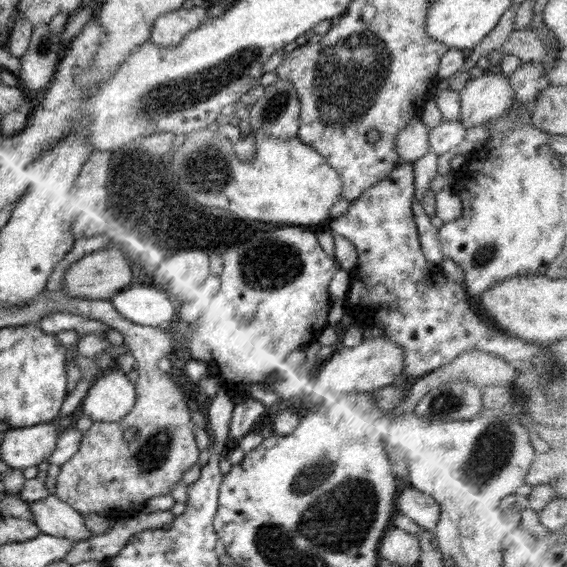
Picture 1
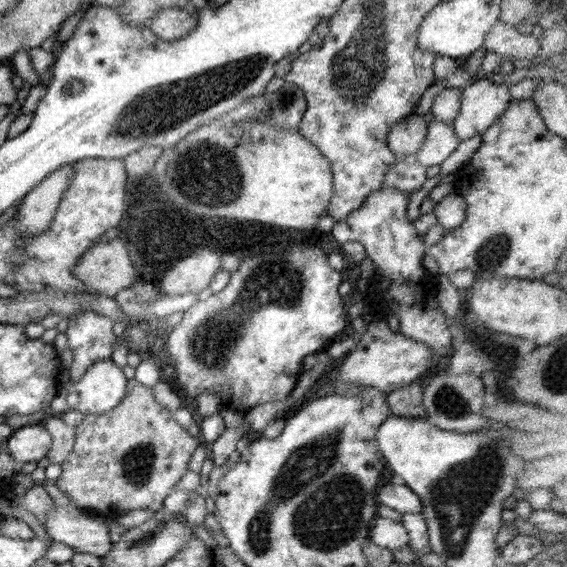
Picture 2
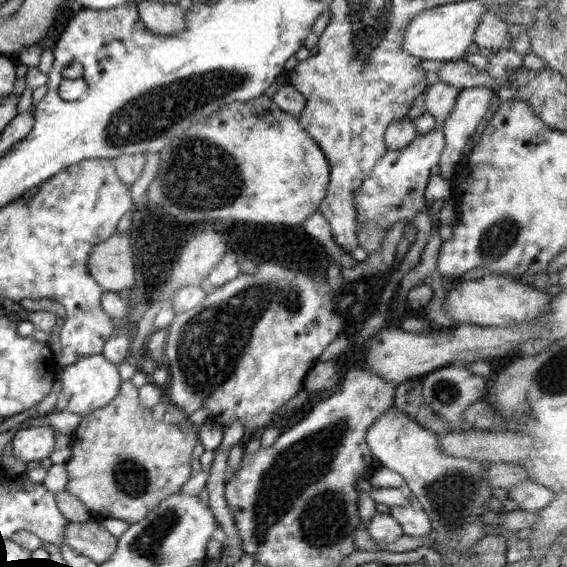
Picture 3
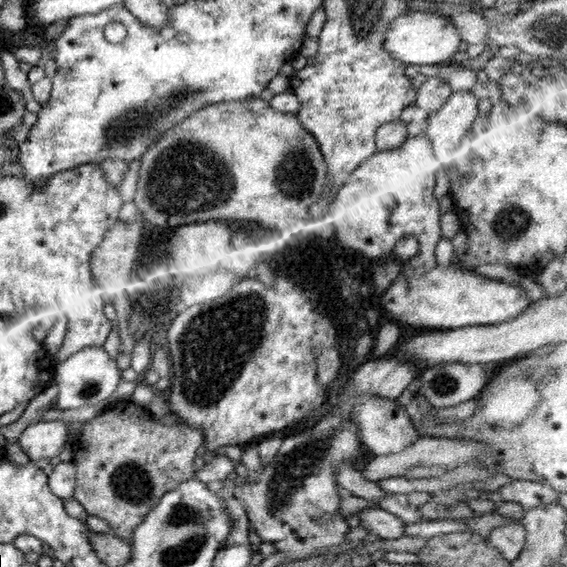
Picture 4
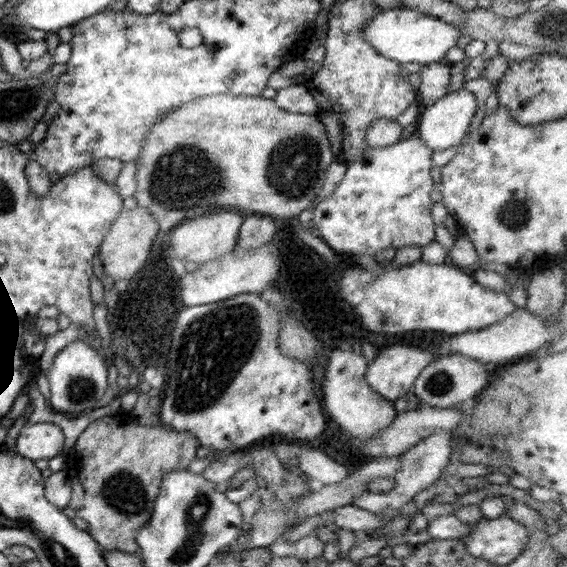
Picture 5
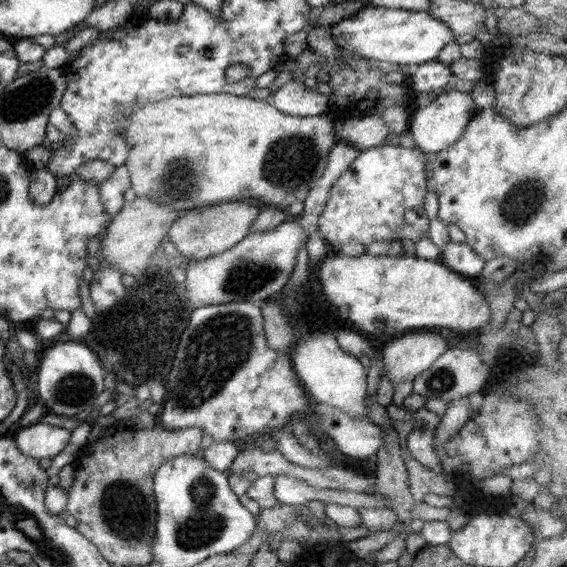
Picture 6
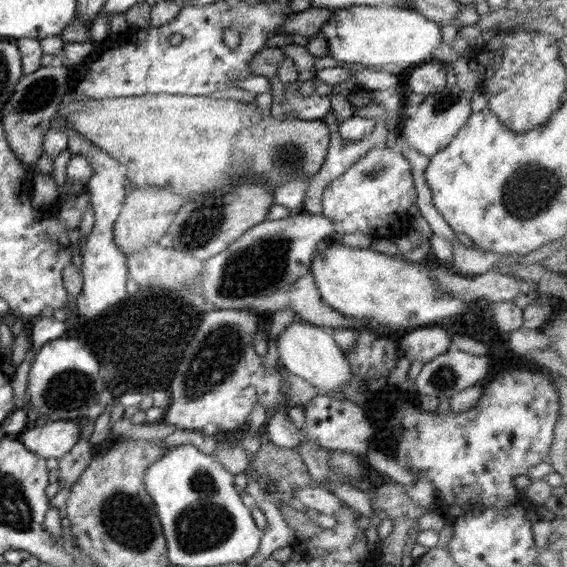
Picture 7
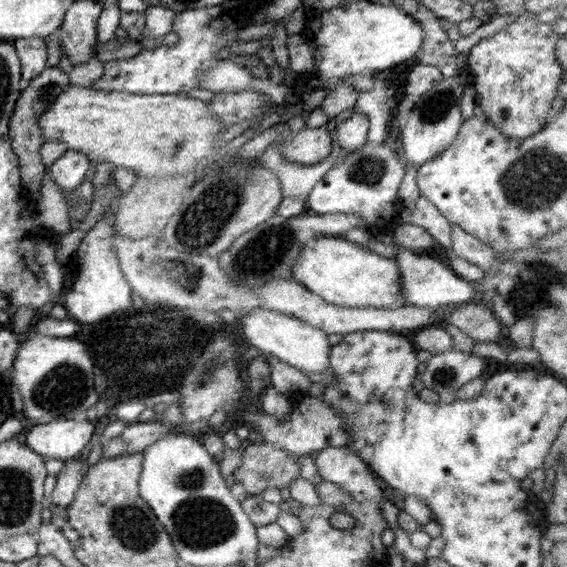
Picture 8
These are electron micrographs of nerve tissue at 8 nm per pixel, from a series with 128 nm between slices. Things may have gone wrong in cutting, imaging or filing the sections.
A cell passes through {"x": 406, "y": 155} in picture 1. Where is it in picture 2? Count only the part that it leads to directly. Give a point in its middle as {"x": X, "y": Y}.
{"x": 405, "y": 139}

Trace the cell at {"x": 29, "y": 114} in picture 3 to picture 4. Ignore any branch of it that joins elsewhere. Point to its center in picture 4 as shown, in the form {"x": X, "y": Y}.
{"x": 10, "y": 247}

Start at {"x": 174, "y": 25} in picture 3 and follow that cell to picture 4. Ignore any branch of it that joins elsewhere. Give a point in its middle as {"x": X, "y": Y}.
{"x": 144, "y": 3}

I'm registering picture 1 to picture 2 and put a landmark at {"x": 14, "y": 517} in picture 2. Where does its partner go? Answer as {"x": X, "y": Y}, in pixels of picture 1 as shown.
{"x": 19, "y": 521}

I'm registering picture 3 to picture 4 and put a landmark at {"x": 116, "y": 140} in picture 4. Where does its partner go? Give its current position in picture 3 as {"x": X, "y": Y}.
{"x": 120, "y": 138}

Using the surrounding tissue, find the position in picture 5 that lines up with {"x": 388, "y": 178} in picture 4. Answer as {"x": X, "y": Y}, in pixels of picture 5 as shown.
{"x": 391, "y": 174}

